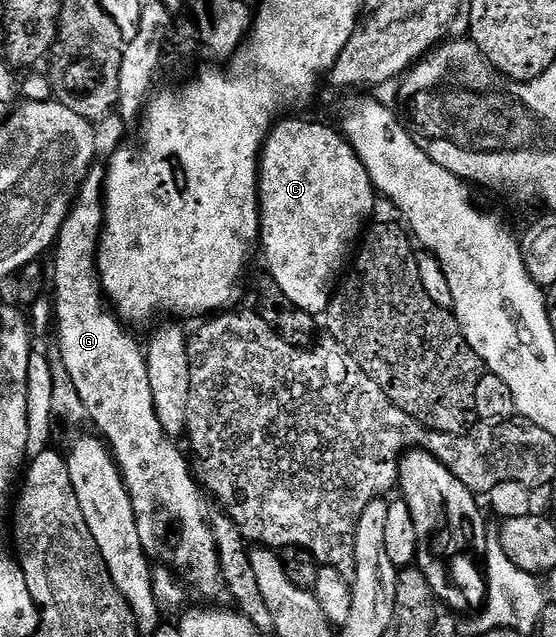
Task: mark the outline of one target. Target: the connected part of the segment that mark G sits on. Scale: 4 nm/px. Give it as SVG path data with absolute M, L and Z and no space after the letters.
M92 169L87 172L87 178L84 179L82 187L79 189L77 198L72 202L71 210L68 211L65 221L59 230L59 236L55 239L53 248L53 256L55 255L55 319L59 322L59 355L58 362L65 365L65 369L69 373L69 377L73 381L73 389L77 389L77 397L81 397L81 405L87 410L87 419L95 422L94 430L105 440L110 452L115 456L115 462L119 465L119 472L123 474L123 481L127 485L127 492L131 494L133 501L133 513L137 517L137 529L141 533L141 545L147 550L148 556L155 557L159 551L159 503L163 506L163 511L167 515L175 518L175 523L180 527L179 540L175 543L175 548L171 551L170 562L173 564L174 570L179 573L187 571L187 579L185 575L185 583L192 592L196 591L199 595L204 595L207 599L224 599L228 598L227 586L223 584L223 574L219 568L219 558L217 557L217 545L213 541L213 533L209 522L208 512L203 512L203 495L200 484L197 482L196 476L193 474L192 468L189 466L189 459L186 454L175 448L176 440L165 434L161 429L161 421L157 421L157 409L153 409L153 389L149 389L149 373L147 372L147 357L141 343L138 343L133 336L130 335L128 328L122 319L115 314L114 310L109 306L108 300L105 298L101 290L101 280L97 270L97 252L99 250L99 234L103 231L103 184L105 175L102 170Z

